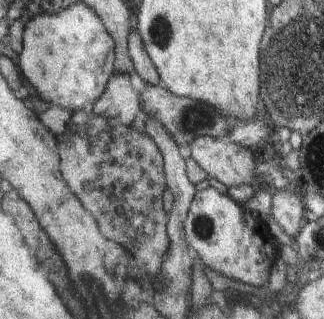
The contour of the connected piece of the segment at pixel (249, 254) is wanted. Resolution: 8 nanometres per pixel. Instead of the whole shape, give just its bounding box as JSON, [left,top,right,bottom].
[185,186,281,289]

